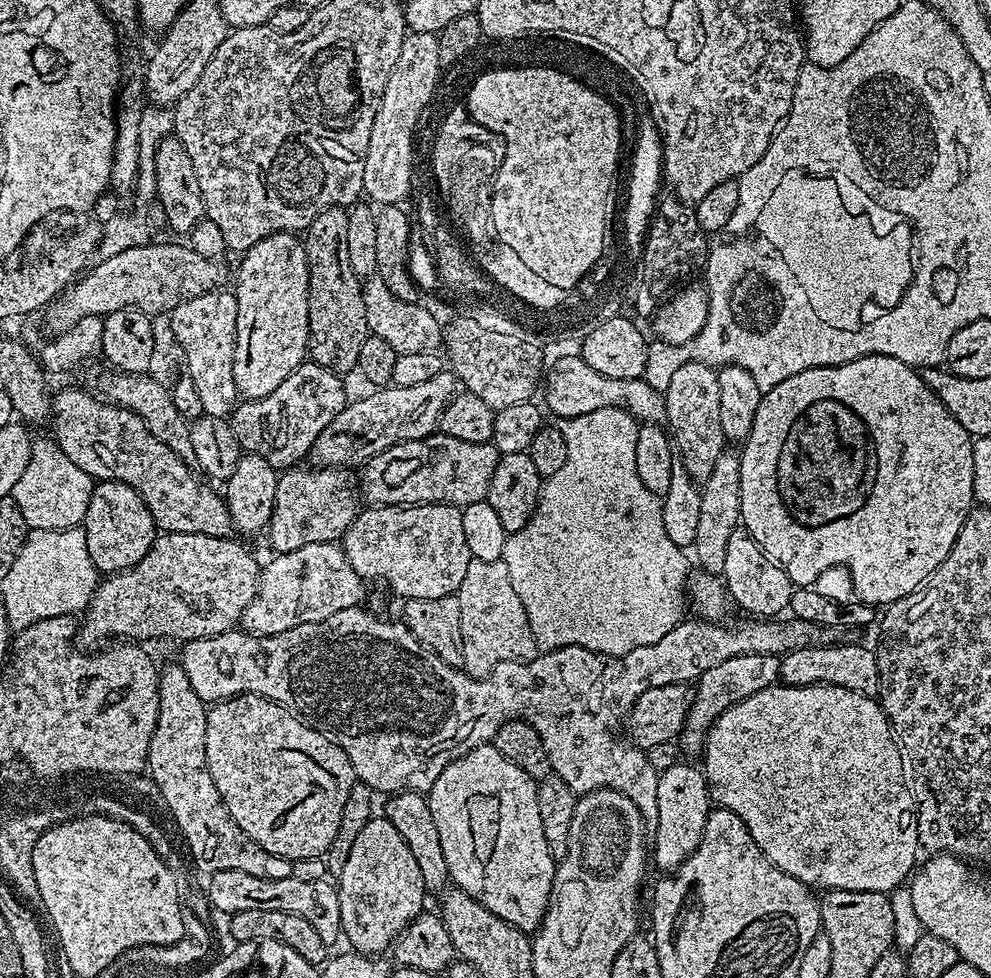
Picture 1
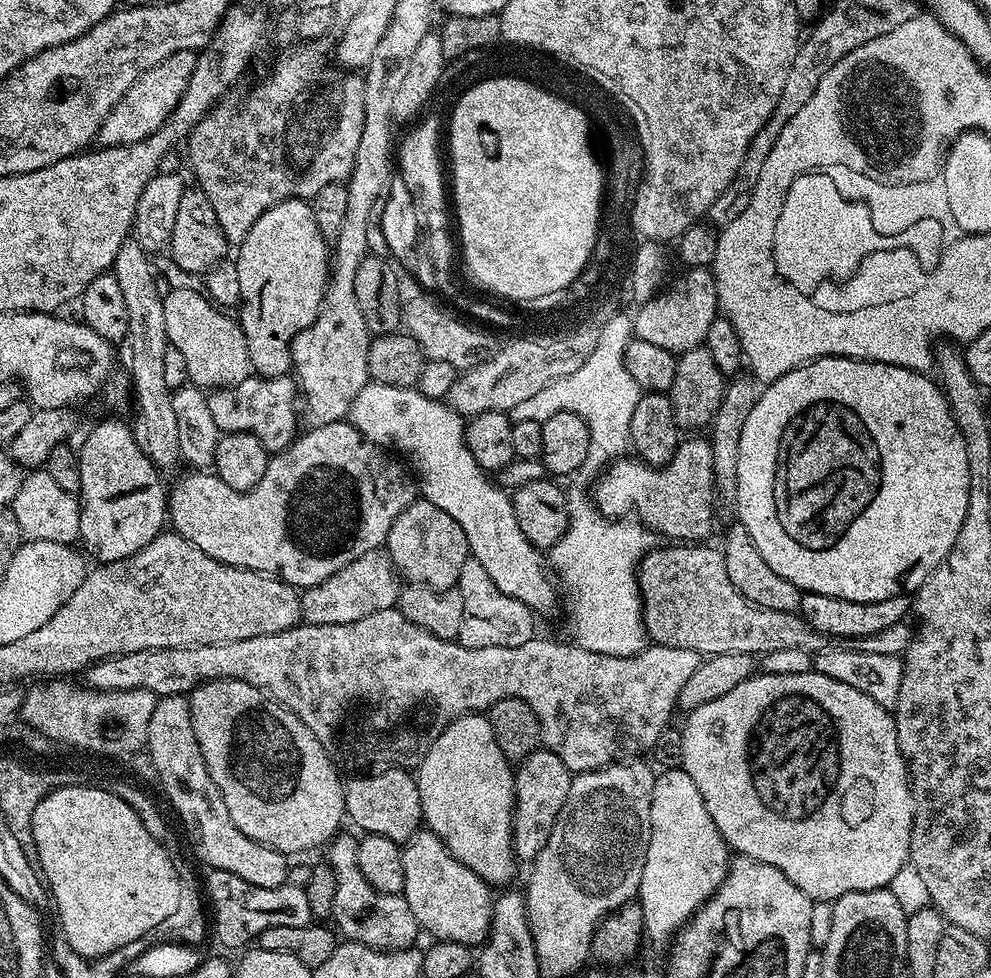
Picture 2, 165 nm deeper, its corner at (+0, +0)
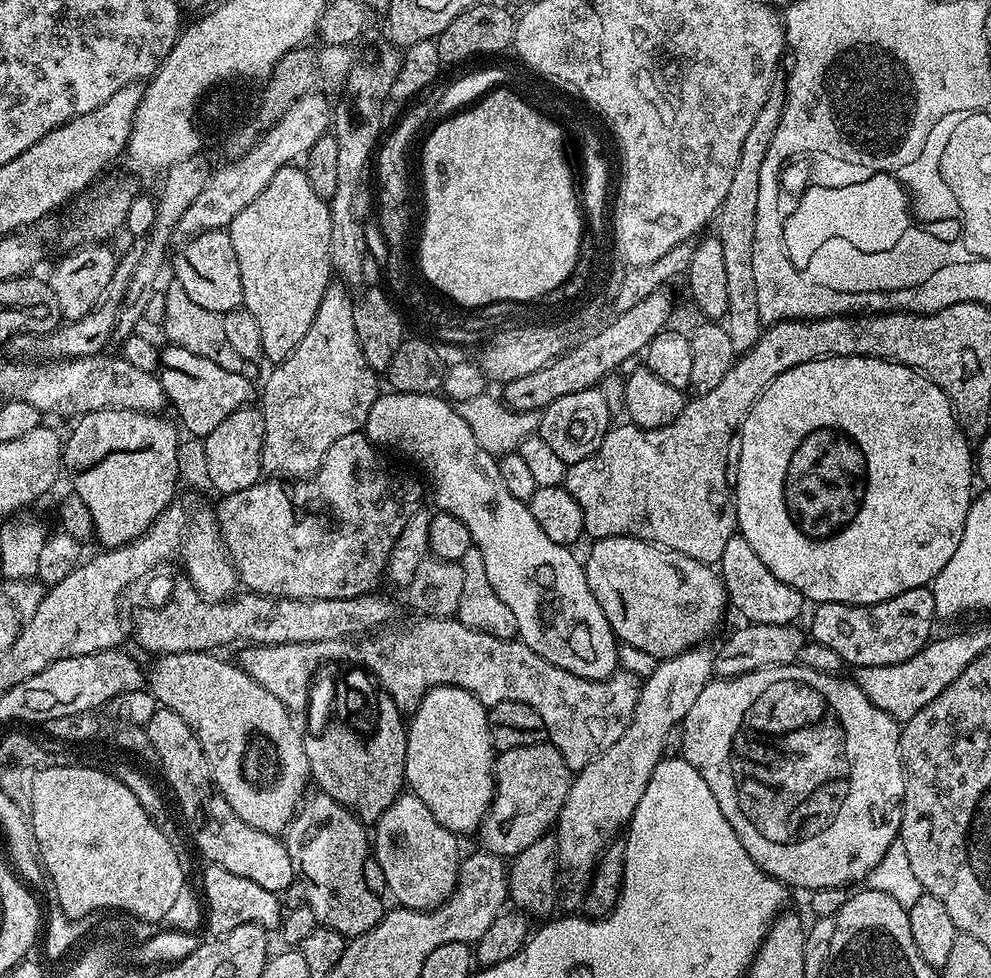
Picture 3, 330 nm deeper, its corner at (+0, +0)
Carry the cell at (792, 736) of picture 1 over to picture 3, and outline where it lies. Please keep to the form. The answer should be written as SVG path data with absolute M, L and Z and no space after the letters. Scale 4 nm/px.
M799 662L787 664L786 666L774 666L773 668L754 670L750 674L742 674L741 676L713 678L708 681L707 686L702 690L702 694L698 694L698 699L694 702L694 706L690 706L690 710L685 714L682 721L682 729L684 728L683 759L688 760L690 766L694 766L694 770L698 770L698 774L702 774L702 778L706 778L706 786L710 786L710 794L714 794L715 800L718 801L718 810L722 810L722 814L726 814L726 822L730 822L734 834L738 834L738 842L742 842L746 854L750 854L750 858L754 858L754 862L768 876L772 876L775 880L780 880L784 885L791 886L793 889L796 887L815 890L817 888L825 888L826 886L842 888L852 886L855 880L863 881L870 874L870 870L874 870L874 866L878 866L878 862L882 862L882 856L886 854L886 850L890 850L892 844L897 843L900 835L900 819L904 813L904 767L900 764L901 725L893 720L888 712L878 710L878 706L874 706L874 702L870 702L870 698L866 698L866 694L862 694L862 690L855 682L851 679L844 679L845 678L827 676L826 674L818 674L818 670L805 668L804 665Z

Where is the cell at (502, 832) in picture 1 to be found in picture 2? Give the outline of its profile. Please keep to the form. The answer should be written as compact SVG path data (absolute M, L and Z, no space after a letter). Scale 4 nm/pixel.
M469 714L459 716L452 721L448 727L442 730L442 734L425 752L418 767L415 769L414 775L418 786L418 798L422 798L423 823L426 825L427 831L433 832L438 839L444 841L444 845L450 850L450 854L454 854L454 858L458 858L458 862L462 862L462 866L474 870L474 874L478 874L478 878L482 878L489 886L497 886L496 884L504 884L500 886L511 885L508 883L515 878L516 867L518 867L516 853L512 851L512 811L516 805L516 777L513 765L504 757L498 742L494 738L494 730L490 726L487 715Z

